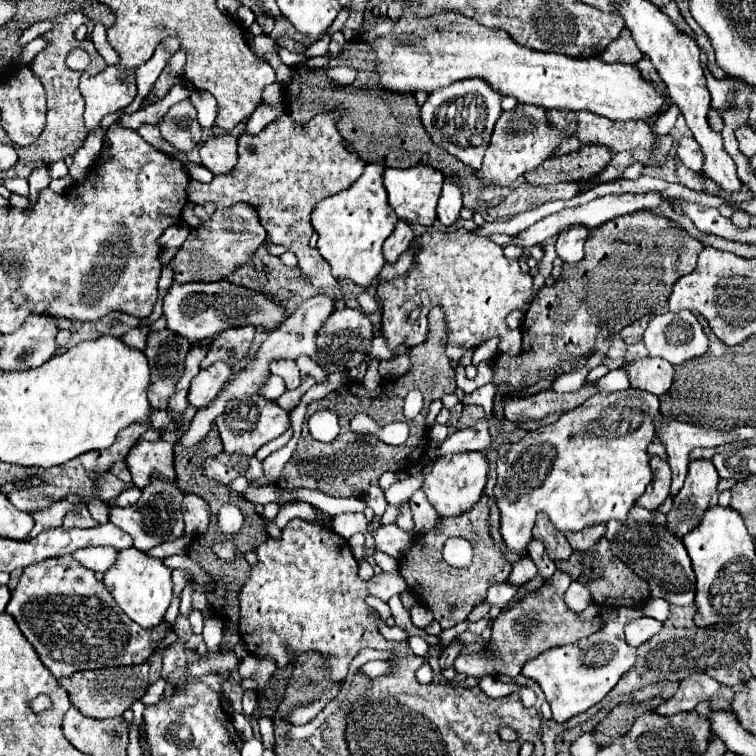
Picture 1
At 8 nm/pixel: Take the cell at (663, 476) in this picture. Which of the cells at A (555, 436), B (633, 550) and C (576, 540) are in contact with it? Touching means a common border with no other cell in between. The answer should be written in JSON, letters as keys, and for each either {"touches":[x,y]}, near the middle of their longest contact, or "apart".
{"A":{"touches":[651,479]},"B":{"touches":[643,507]},"C":"apart"}

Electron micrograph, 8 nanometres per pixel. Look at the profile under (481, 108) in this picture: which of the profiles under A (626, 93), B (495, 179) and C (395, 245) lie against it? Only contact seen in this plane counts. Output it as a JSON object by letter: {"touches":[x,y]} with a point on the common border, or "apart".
{"A":{"touches":[468,78]},"B":{"touches":[489,141]},"C":"apart"}

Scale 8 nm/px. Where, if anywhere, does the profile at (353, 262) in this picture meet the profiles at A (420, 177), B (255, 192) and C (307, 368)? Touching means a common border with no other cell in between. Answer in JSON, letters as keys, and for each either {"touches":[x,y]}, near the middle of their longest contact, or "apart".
{"A":{"touches":[387,195]},"B":{"touches":[332,194]},"C":"apart"}

